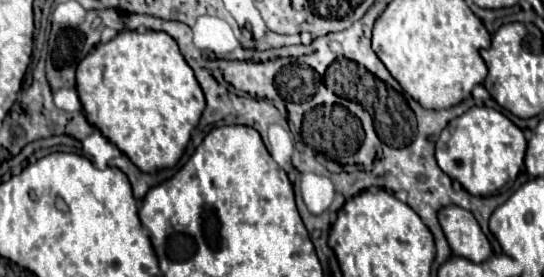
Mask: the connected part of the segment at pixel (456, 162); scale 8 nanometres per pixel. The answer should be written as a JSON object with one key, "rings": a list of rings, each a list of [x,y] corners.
{"rings":[[[473,106],[465,114],[453,118],[441,132],[435,148],[439,168],[457,180],[473,196],[495,196],[509,188],[517,178],[527,150],[523,132],[495,108]]]}

